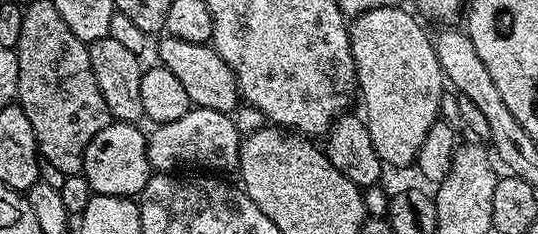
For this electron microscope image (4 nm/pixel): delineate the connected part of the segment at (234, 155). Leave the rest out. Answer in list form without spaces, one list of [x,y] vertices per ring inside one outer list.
[[[194,106],[188,112],[184,112],[184,116],[180,116],[180,120],[172,120],[171,122],[160,122],[153,127],[154,131],[149,131],[146,139],[146,151],[148,152],[148,160],[150,161],[151,171],[154,172],[222,172],[218,170],[233,171],[238,164],[240,156],[240,148],[242,147],[243,135],[238,134],[238,126],[233,122],[230,114],[221,114],[212,108],[204,108],[203,106]]]

